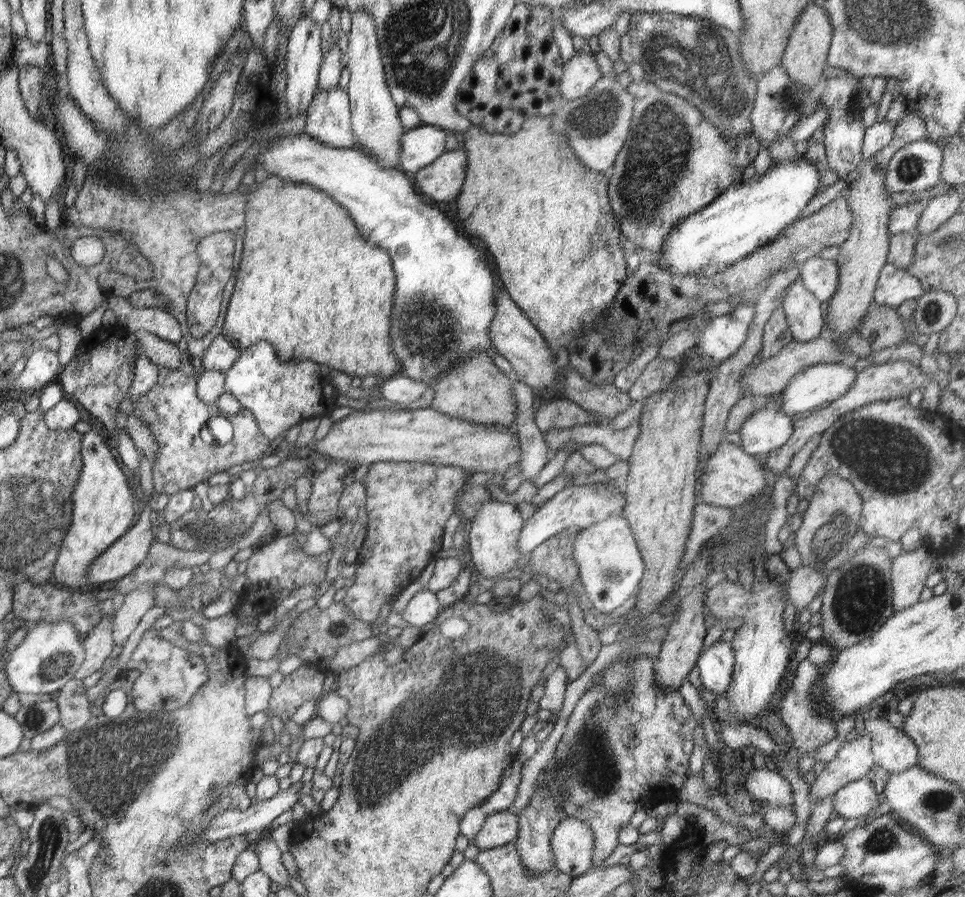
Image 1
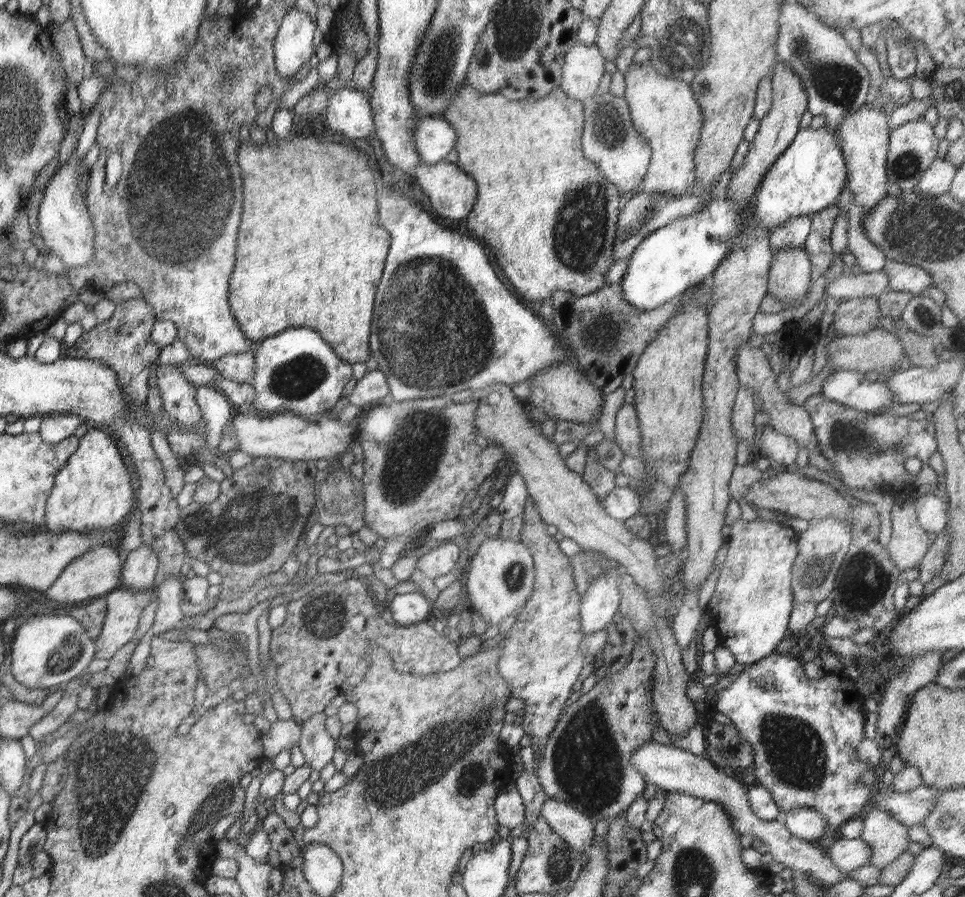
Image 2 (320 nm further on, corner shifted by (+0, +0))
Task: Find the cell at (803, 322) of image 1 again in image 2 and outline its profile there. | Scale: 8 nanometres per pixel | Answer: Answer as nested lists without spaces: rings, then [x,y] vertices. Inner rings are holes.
[[[803,248],[776,251],[769,268],[768,293],[785,302],[787,308],[802,304],[809,293],[811,260]]]

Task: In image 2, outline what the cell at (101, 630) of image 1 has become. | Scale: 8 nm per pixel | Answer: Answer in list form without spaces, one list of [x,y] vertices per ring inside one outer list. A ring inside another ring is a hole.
[[[120,587],[108,594],[107,613],[100,637],[96,639],[96,658],[109,658],[135,639],[142,611],[153,601],[153,590]]]

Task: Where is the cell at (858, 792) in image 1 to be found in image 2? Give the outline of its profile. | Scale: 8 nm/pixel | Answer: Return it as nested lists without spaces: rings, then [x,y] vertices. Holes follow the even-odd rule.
[[[924,784],[906,792],[881,794],[876,790],[869,808],[887,810],[900,824],[910,827],[925,821],[935,809],[940,795],[939,789]]]

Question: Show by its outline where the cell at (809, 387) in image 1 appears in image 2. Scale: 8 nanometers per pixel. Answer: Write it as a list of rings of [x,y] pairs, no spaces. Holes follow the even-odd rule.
[[[836,370],[834,374],[828,375],[828,378],[824,381],[821,394],[858,412],[868,414],[880,414],[883,408],[894,403],[893,392],[890,387],[887,387],[886,383],[877,383],[865,379],[863,373],[857,370]]]

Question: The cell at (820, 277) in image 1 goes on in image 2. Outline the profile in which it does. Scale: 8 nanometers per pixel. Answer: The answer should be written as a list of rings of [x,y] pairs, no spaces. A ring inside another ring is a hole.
[[[880,269],[871,273],[842,274],[833,282],[826,285],[824,296],[833,300],[849,301],[852,299],[879,297],[888,290],[888,273]]]

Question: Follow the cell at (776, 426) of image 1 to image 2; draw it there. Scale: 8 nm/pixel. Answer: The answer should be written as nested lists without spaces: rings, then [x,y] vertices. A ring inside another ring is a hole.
[[[771,426],[759,429],[756,445],[777,466],[790,466],[798,458],[797,442],[787,434],[778,434]]]

